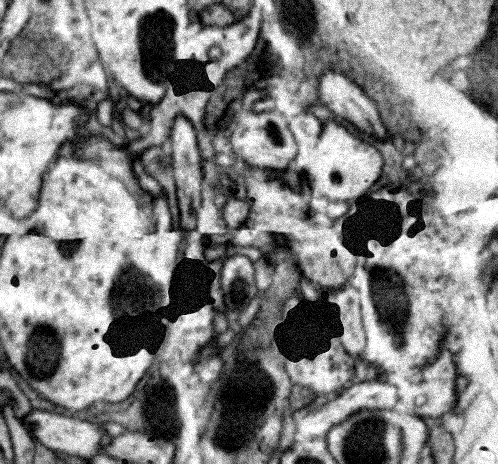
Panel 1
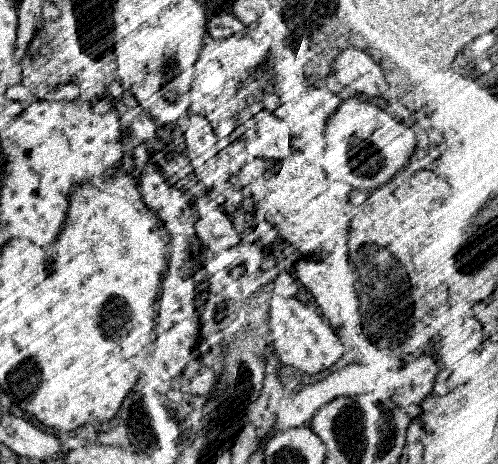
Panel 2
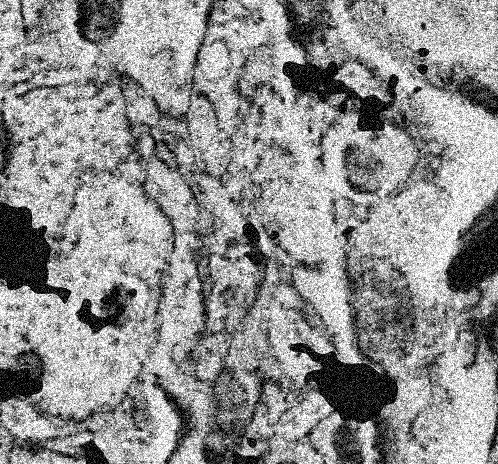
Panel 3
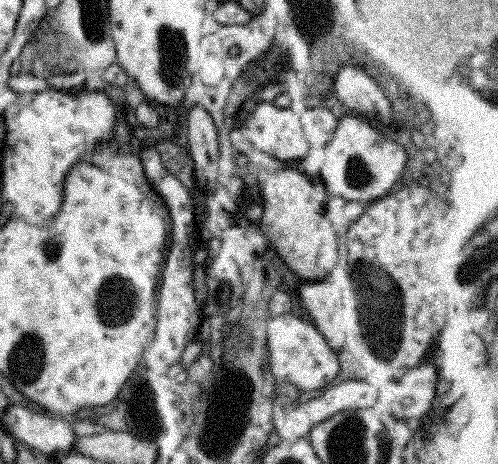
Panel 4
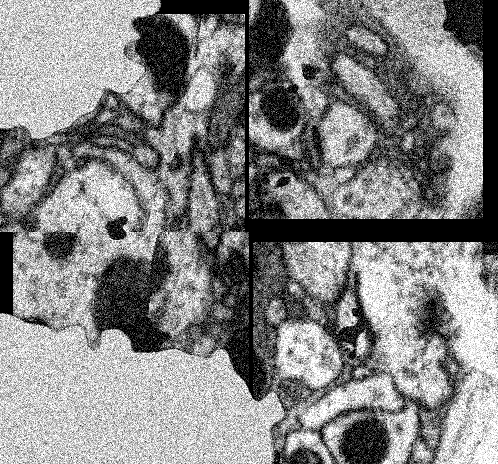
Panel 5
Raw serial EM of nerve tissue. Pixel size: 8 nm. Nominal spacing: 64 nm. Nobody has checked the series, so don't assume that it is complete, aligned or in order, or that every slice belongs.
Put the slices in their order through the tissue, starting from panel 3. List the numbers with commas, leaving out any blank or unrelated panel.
3, 2, 4, 1, 5

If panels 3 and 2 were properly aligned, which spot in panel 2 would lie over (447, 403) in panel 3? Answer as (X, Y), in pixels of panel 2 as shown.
(449, 389)

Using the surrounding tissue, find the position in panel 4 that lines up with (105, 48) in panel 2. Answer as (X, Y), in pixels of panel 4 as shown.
(107, 34)

